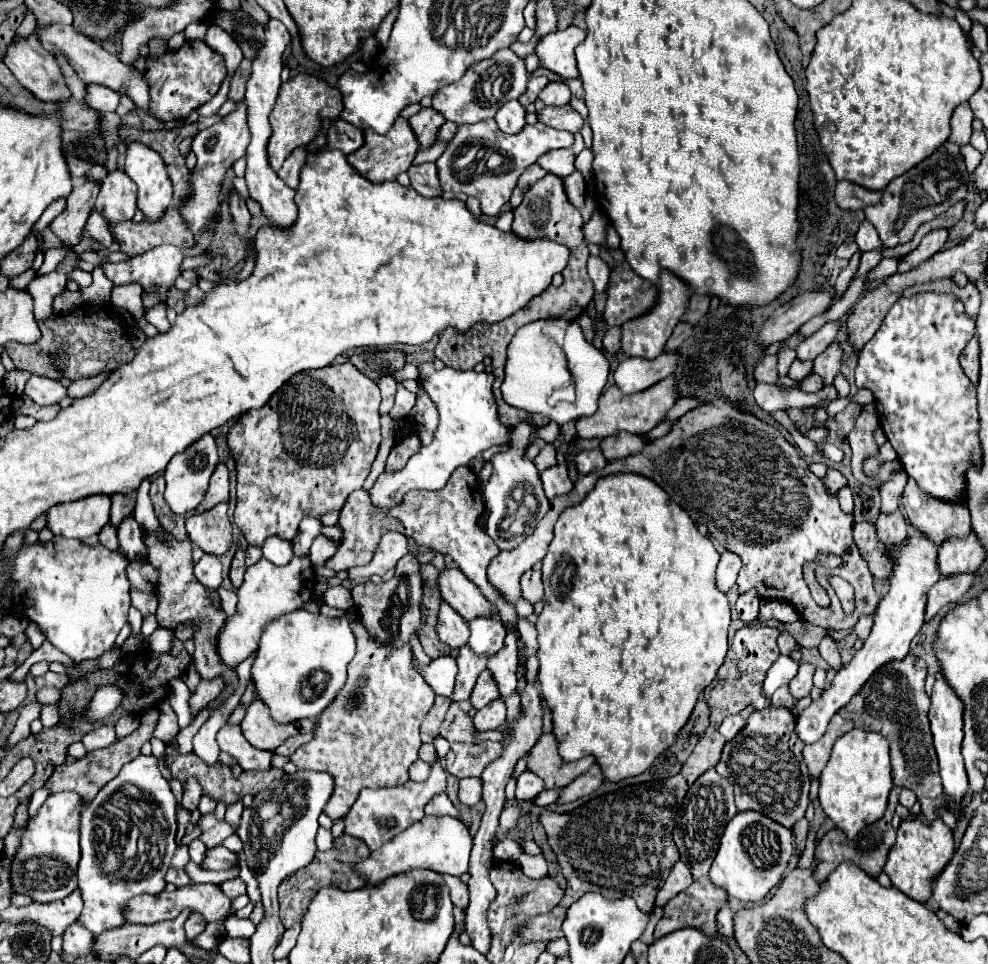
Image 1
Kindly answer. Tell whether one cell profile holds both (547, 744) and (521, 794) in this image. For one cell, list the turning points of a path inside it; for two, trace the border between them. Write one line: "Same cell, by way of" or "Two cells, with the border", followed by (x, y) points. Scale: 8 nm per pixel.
Two cells, with the border (527, 770), (530, 770), (531, 772), (533, 772), (533, 774), (536, 774), (541, 780), (543, 780), (544, 788)

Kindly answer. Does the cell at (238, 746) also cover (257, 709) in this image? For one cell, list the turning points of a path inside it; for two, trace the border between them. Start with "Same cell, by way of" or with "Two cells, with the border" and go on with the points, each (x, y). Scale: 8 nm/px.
Two cells, with the border (240, 726), (251, 746), (273, 753)

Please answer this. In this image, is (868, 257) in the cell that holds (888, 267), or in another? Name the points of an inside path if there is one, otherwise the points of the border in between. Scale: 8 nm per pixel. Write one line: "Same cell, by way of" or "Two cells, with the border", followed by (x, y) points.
Two cells, with the border (867, 275), (868, 271), (871, 271), (873, 270), (873, 268), (876, 268), (881, 263), (881, 260), (883, 260), (884, 257)

